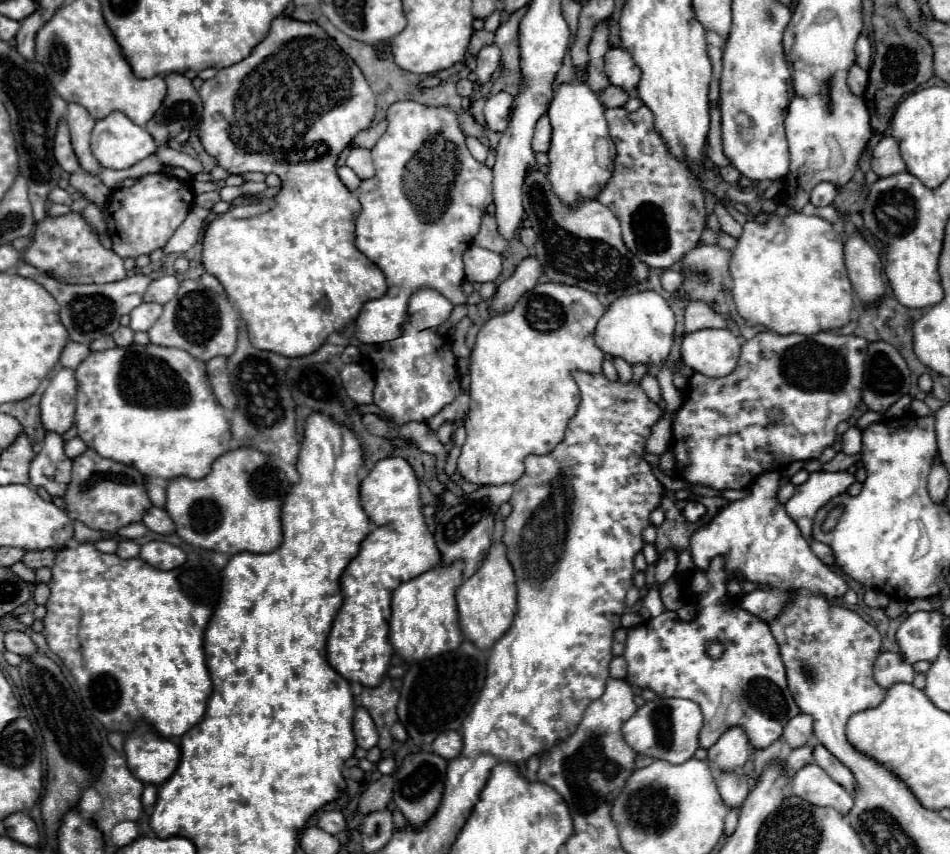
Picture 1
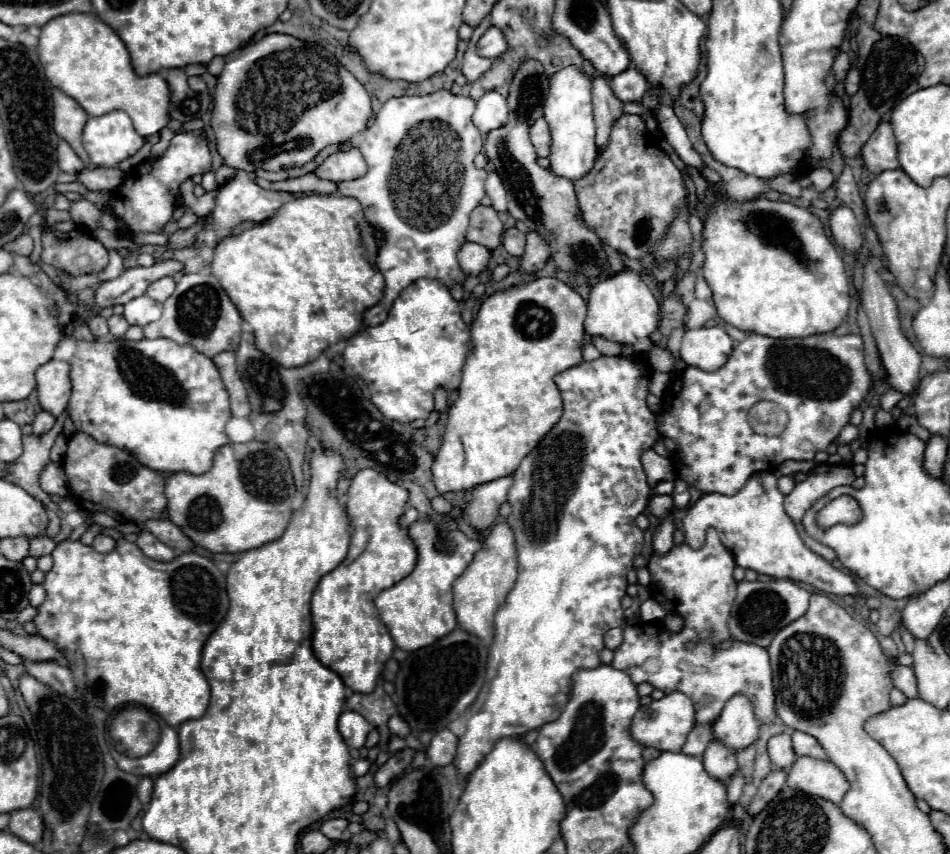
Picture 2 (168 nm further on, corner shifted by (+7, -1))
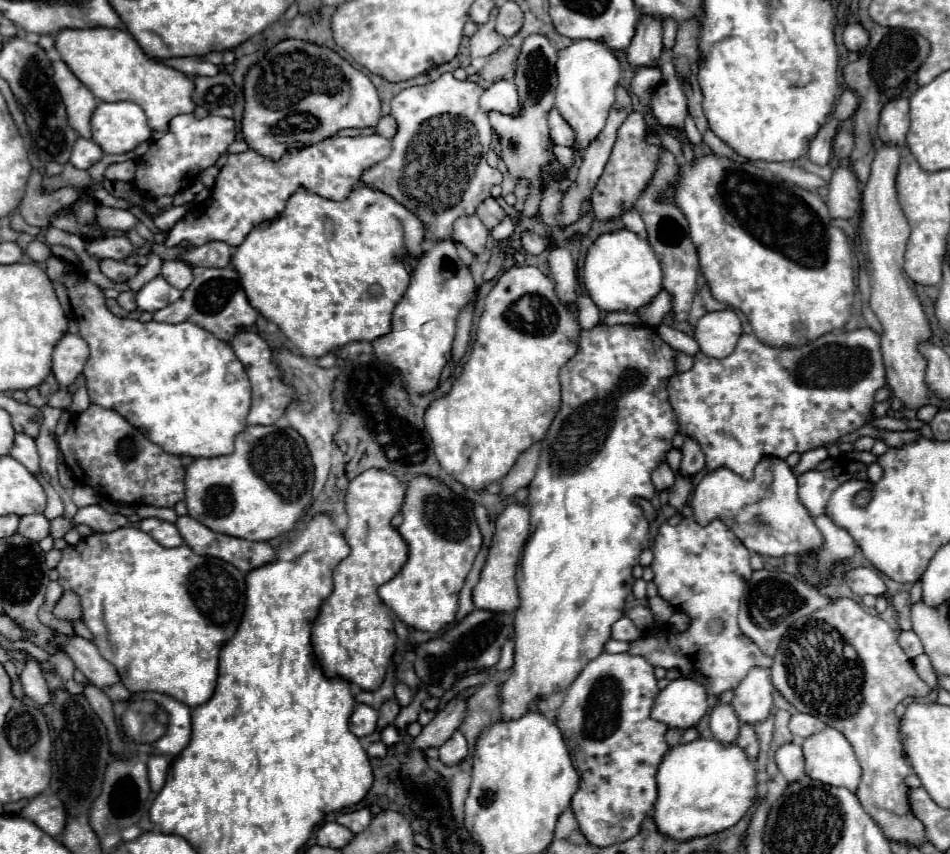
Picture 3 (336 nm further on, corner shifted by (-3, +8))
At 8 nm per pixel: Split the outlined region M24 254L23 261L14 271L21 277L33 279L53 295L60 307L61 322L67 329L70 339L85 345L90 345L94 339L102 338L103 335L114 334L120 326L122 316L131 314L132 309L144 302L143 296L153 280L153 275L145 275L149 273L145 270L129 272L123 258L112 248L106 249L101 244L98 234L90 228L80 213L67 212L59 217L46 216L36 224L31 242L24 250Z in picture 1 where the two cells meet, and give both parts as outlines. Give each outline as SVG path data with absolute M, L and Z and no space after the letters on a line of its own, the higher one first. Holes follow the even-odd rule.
M67 212L59 217L46 216L36 224L31 242L24 250L23 261L51 275L62 283L112 283L129 273L122 257L112 248L106 249L99 236L80 213Z
M21 261L14 271L21 277L33 279L35 283L39 283L53 295L60 307L61 322L67 329L70 339L76 343L85 343L85 345L90 345L94 339L102 338L103 335L114 334L120 326L122 316L131 314L132 309L144 302L143 296L153 280L153 275L150 277L145 275L149 272L135 270L129 272L124 279L112 283L62 283L24 261Z

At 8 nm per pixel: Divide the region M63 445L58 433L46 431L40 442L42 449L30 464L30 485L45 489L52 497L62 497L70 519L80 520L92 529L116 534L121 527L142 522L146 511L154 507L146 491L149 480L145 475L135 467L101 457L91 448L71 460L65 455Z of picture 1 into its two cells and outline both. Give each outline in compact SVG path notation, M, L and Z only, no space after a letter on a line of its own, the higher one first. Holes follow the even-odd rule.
M46 431L42 449L30 464L30 485L43 488L52 497L64 497L72 477L72 460L64 453L64 441L58 433Z
M88 448L72 460L71 482L62 497L66 501L66 513L70 519L80 520L92 529L116 534L121 527L142 522L146 511L154 507L146 491L148 481L135 467L101 457Z

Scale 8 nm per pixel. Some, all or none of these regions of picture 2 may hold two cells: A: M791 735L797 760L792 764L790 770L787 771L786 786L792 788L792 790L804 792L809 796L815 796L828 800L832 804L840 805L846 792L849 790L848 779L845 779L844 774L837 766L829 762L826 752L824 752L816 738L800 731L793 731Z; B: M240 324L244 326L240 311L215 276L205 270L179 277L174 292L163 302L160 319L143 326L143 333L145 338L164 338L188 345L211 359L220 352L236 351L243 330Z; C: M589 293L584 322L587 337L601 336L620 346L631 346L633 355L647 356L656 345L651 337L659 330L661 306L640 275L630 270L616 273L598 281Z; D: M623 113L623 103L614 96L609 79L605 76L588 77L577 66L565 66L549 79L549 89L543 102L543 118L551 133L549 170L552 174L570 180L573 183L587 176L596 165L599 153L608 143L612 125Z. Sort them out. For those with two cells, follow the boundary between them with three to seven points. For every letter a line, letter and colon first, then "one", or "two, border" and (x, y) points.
A: two, border (797, 757), (808, 755), (815, 759), (827, 760)
B: one
C: one
D: two, border (591, 78), (590, 98), (596, 128), (595, 142), (600, 150)

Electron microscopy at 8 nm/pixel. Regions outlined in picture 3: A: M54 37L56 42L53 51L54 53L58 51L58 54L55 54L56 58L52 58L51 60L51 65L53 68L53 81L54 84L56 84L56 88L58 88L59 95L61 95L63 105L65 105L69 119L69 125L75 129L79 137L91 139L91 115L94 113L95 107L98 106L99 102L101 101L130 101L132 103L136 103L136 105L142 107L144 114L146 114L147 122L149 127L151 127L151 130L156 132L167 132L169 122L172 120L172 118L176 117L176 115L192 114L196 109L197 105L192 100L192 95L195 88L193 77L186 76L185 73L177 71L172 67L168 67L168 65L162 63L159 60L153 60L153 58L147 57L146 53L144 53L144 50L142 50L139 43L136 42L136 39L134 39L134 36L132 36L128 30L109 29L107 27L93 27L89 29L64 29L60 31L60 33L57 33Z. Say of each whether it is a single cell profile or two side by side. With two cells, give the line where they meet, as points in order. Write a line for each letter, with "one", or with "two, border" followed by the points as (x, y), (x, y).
A: two, border (56, 57), (68, 67), (99, 101)

